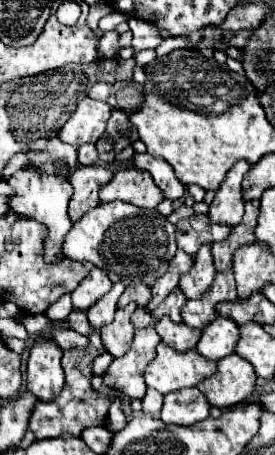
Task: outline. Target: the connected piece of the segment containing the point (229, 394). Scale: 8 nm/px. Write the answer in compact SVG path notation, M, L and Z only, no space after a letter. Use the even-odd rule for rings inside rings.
M231 354L219 360L217 374L199 382L197 388L205 394L211 406L231 408L251 398L255 380L257 380L255 368L237 354Z

